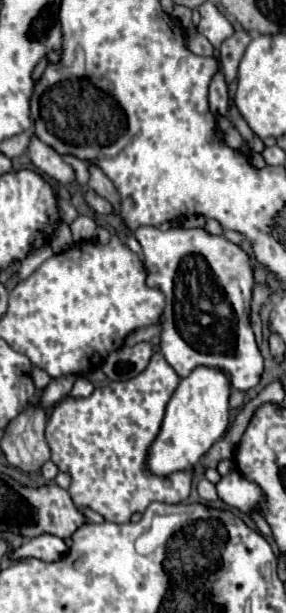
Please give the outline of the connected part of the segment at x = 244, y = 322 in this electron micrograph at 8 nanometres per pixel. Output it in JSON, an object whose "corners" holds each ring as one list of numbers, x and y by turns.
{"corners":[[143,226,135,230,135,238,143,246,147,284,161,288,167,298,165,312,161,316,161,352,169,366,181,378,185,378,195,366,215,366,227,370,231,376,231,386,237,390,249,390,257,386,263,372,263,356,257,348,249,322,249,302,253,292,249,256,223,236,211,236,201,228,159,230,155,226]]}

